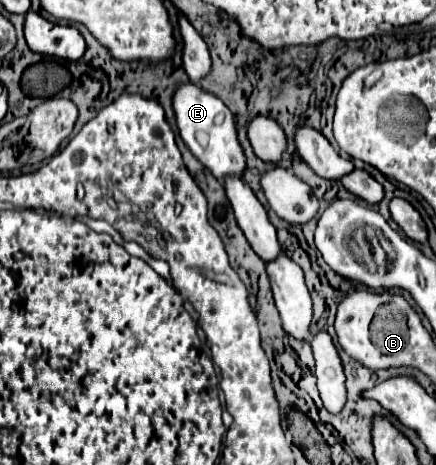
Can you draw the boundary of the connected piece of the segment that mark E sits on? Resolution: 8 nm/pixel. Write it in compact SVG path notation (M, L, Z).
M188 81L188 83L178 83L174 97L172 97L172 107L176 113L176 125L182 141L188 145L192 155L212 171L216 179L222 179L226 175L242 175L246 167L246 157L242 153L242 147L236 137L236 123L234 115L230 109L218 99L214 93L202 89L200 85Z

